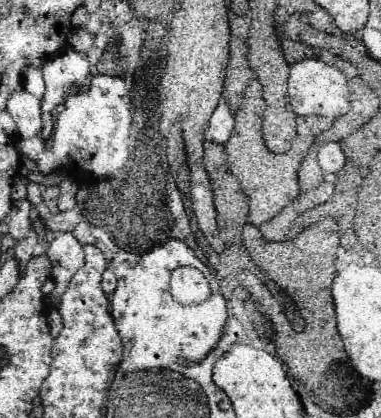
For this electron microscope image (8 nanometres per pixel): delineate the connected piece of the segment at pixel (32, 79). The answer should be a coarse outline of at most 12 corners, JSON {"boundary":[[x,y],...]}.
{"boundary":[[40,69],[24,74],[26,91],[42,100],[45,85]]}

